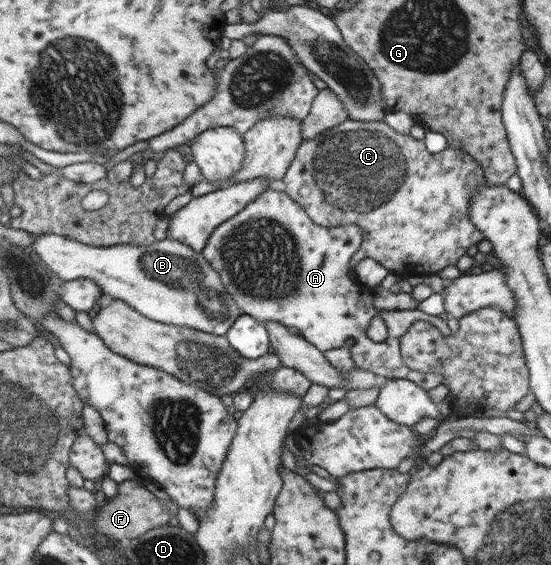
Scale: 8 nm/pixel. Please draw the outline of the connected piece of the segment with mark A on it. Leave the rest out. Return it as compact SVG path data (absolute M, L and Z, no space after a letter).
M268 189L256 197L254 202L247 203L238 214L227 219L222 225L216 226L200 254L218 272L228 295L231 295L235 303L243 308L244 314L252 316L260 323L276 322L287 328L294 327L298 329L300 336L318 351L346 348L355 367L376 376L380 375L392 380L394 378L408 380L425 390L435 388L443 383L441 370L422 373L408 369L399 354L399 337L419 321L426 321L433 325L444 338L448 337L450 329L438 316L426 315L417 309L390 310L390 313L384 310L382 317L385 318L387 338L382 342L372 343L366 337L366 327L374 311L370 311L372 307L370 299L366 295L362 297L364 289L350 279L350 269L348 269L350 267L348 259L354 257L360 242L361 231L357 225L349 223L329 228L320 227L319 224L312 223L307 212L291 196Z

